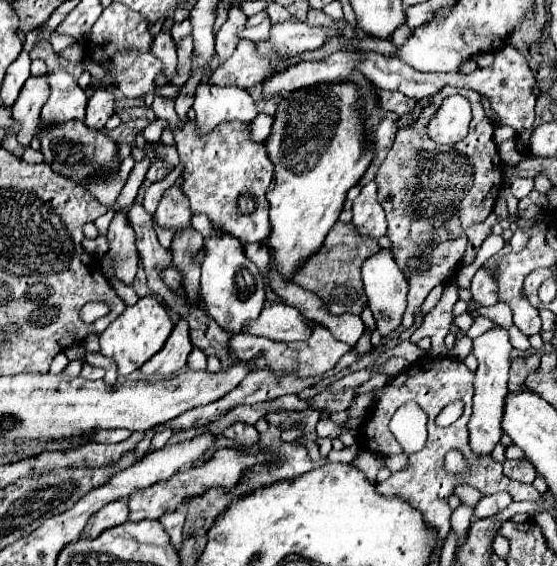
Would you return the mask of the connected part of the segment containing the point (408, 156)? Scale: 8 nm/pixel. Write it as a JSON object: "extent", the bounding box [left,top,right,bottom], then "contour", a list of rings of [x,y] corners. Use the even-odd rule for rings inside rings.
{"extent":[373,86,503,350],"contour":[[[447,86],[447,96],[453,94],[461,94],[471,102],[471,110],[473,110],[473,120],[469,126],[467,136],[457,142],[455,146],[437,146],[427,134],[425,134],[425,124],[421,122],[421,114],[419,118],[409,124],[399,128],[397,138],[385,158],[385,162],[381,164],[381,168],[377,170],[377,184],[379,184],[379,202],[385,210],[387,216],[387,238],[391,240],[391,250],[395,256],[397,266],[407,274],[409,272],[409,260],[427,260],[427,268],[421,270],[413,270],[407,276],[409,282],[409,300],[407,300],[407,308],[405,314],[401,318],[401,326],[397,326],[397,330],[393,334],[387,334],[381,338],[381,344],[373,350],[381,350],[385,348],[385,344],[393,338],[399,338],[399,334],[403,334],[409,328],[409,316],[413,316],[413,312],[423,304],[423,300],[427,298],[427,294],[441,282],[445,284],[453,272],[457,272],[457,268],[461,266],[463,254],[465,254],[465,246],[467,246],[467,236],[459,234],[455,240],[449,240],[449,230],[445,228],[447,222],[451,218],[459,218],[461,226],[473,226],[473,222],[483,222],[495,206],[495,200],[499,196],[499,190],[503,188],[503,162],[499,158],[497,152],[497,144],[493,142],[493,126],[491,120],[487,118],[487,114],[481,108],[479,102],[479,94],[473,90],[457,90],[453,86]]]}

